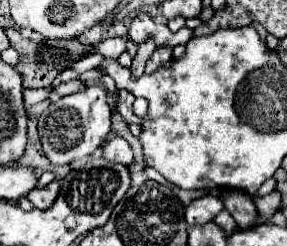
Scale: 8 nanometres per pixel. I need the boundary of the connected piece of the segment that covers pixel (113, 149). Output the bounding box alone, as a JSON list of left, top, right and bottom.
[101,135,133,165]

